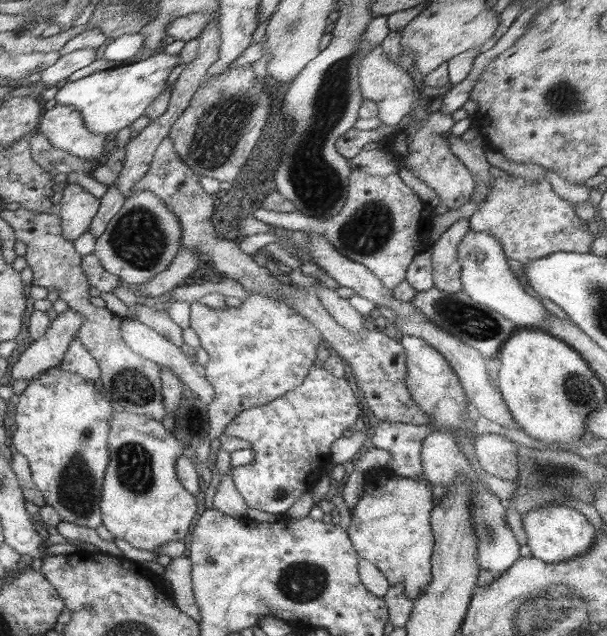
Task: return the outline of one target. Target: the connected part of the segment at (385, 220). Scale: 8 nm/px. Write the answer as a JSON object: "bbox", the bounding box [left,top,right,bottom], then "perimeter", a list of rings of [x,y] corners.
{"bbox":[252,171,434,290],"perimeter":[[[352,171],[348,201],[329,221],[307,217],[297,211],[277,213],[262,207],[252,214],[269,226],[325,236],[343,255],[365,264],[387,289],[393,290],[405,279],[405,271],[416,255],[425,251],[425,245],[431,245],[429,231],[434,211],[425,211],[429,206],[427,202],[421,203],[421,198],[401,180],[397,171],[385,177]]]}

